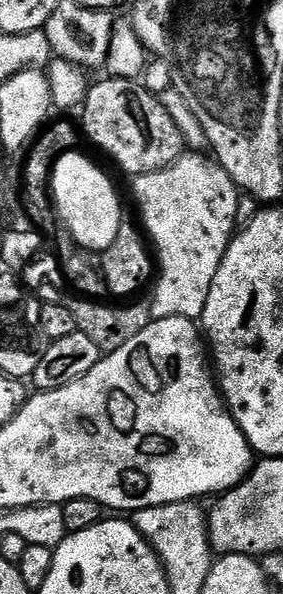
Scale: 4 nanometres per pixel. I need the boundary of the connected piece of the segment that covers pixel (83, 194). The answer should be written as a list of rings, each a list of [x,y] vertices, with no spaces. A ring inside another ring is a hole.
[[[68,153],[55,162],[49,176],[49,195],[54,210],[56,207],[63,218],[62,226],[66,231],[83,247],[102,253],[113,245],[125,211],[110,177],[93,160],[79,154]]]

